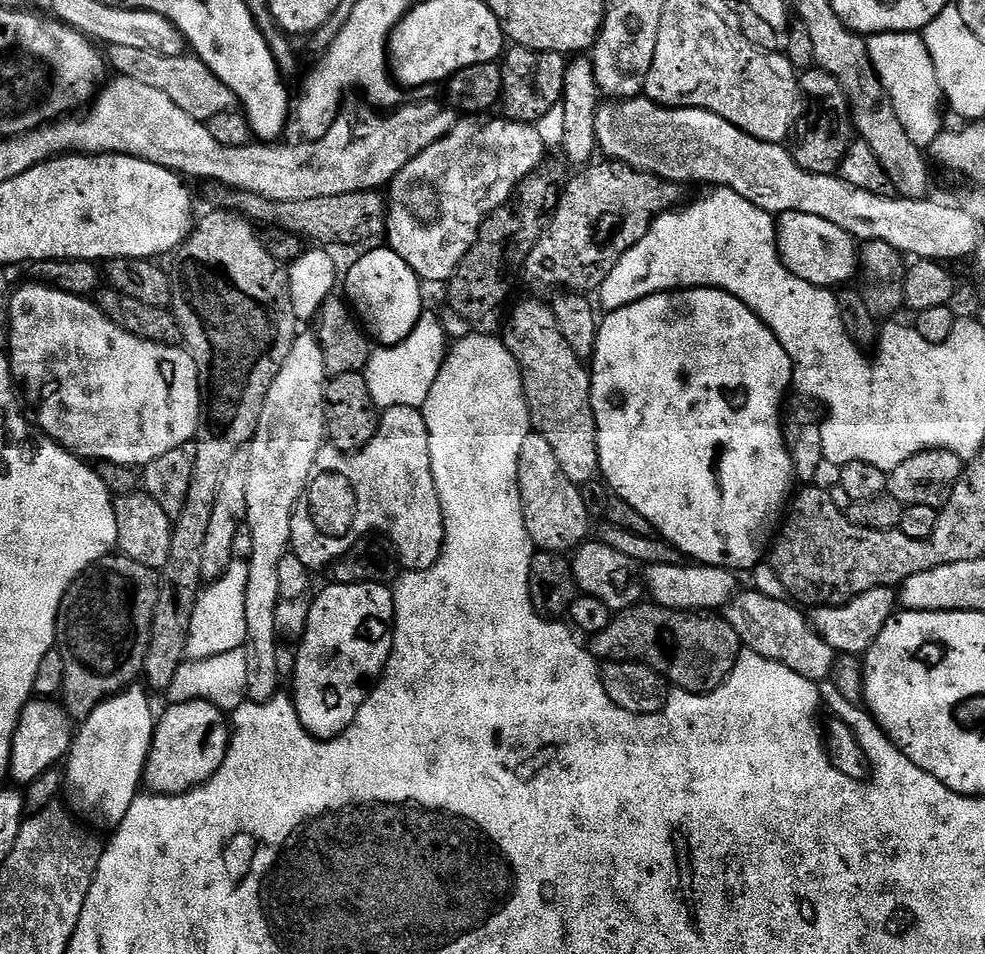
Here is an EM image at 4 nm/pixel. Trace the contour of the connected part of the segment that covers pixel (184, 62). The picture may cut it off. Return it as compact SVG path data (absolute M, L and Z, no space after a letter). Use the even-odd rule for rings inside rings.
M113 44L107 49L106 60L115 75L135 78L154 90L162 90L162 94L168 95L180 109L186 110L190 118L207 122L214 118L214 114L230 112L237 107L236 95L195 54L163 56L150 50Z

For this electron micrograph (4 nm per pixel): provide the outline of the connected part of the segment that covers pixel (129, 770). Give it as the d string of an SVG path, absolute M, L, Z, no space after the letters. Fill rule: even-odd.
M132 686L117 696L102 701L89 714L87 720L79 725L66 757L66 788L69 793L72 791L71 807L77 813L80 811L86 819L108 828L107 830L115 829L116 825L122 822L122 818L126 818L126 810L130 810L141 791L144 768L148 764L148 751L152 748L152 733L156 731L156 720L154 712L152 716L152 704L148 701L149 693L141 688Z

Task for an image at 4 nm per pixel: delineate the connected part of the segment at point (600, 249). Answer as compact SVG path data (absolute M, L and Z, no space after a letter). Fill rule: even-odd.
M593 162L580 172L576 177L569 179L565 183L561 193L560 201L556 207L555 212L552 214L551 220L548 222L547 228L544 230L543 236L538 238L538 242L534 246L534 250L526 258L522 269L522 276L525 276L528 280L533 280L536 284L541 284L544 288L556 288L552 290L563 290L568 294L592 294L595 293L602 286L602 282L610 274L612 265L619 260L621 254L627 250L627 248L633 248L638 242L642 242L642 238L647 232L652 229L652 223L655 222L657 216L661 216L663 212L673 211L681 203L680 192L682 192L681 185L672 184L668 180L660 180L657 176L652 176L649 172L639 172L634 170L630 166L621 164L619 162L603 162L604 164L599 164L599 162Z

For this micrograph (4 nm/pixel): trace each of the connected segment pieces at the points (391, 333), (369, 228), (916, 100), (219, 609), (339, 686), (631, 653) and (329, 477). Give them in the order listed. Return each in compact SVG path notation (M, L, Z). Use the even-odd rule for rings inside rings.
M372 246L365 256L360 256L348 268L348 277L343 277L343 295L350 305L351 311L358 317L365 333L377 345L389 348L402 342L414 330L414 326L424 315L426 305L420 293L422 281L393 248ZM348 295L348 296L347 296ZM376 340L377 341L376 341Z
M221 187L219 189L220 192L220 204L219 207L224 210L231 210L234 212L240 213L240 215L245 216L248 220L252 221L253 225L261 226L260 224L264 224L263 226L267 226L268 228L281 228L282 230L286 230L287 232L293 232L298 237L303 238L305 241L311 242L316 246L332 246L330 244L360 244L363 240L372 240L368 242L376 242L376 240L385 235L388 231L388 202L385 196L385 193L380 190L373 190L370 192L347 192L346 194L334 194L333 196L327 196L326 198L302 198L301 200L267 200L266 198L262 198L258 194L250 194L249 192L238 192L233 191L233 189Z
M883 32L867 37L867 42L872 65L894 106L894 114L898 114L898 122L902 122L906 134L910 134L910 142L922 150L927 149L942 130L942 93L923 35L920 32Z
M233 559L230 566L216 580L211 581L202 592L202 620L204 616L204 628L193 626L190 630L190 638L186 638L185 657L192 662L204 662L209 660L215 662L226 658L232 652L240 652L247 645L246 634L246 578L248 577L248 566L243 560Z
M329 583L329 588L324 588L313 599L308 606L308 625L304 631L304 635L299 637L298 647L296 648L296 669L290 677L292 684L292 692L290 691L290 699L292 705L296 708L296 713L300 719L300 724L308 731L309 736L315 740L334 740L337 736L343 734L346 729L352 727L354 718L358 714L358 710L364 705L364 697L371 692L376 681L384 675L384 667L392 653L392 630L396 626L396 611L394 610L394 598L392 597L392 588L386 584L338 584Z
M641 602L630 608L617 611L606 630L598 630L586 644L586 647L597 661L610 664L645 664L650 666L673 689L682 692L703 694L713 692L734 670L738 662L742 645L734 626L720 614L701 614L698 612L676 612L673 608L663 608L661 604Z
M410 406L383 409L374 438L359 452L346 453L340 448L325 446L318 450L310 470L304 496L292 515L291 551L310 570L327 569L339 556L346 554L356 534L383 534L391 540L401 565L409 572L430 570L438 562L444 545L444 519L438 490L434 486L434 470L430 466L430 438L423 411Z

